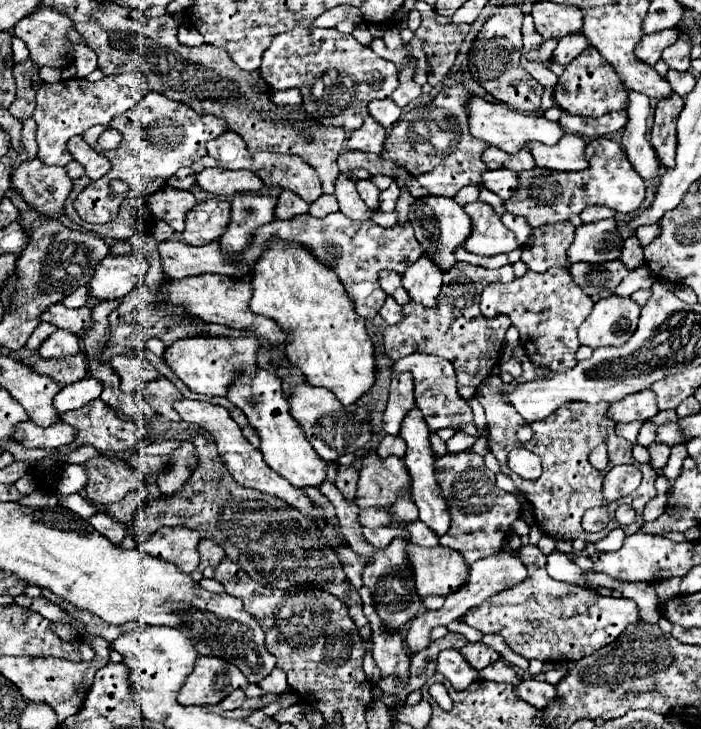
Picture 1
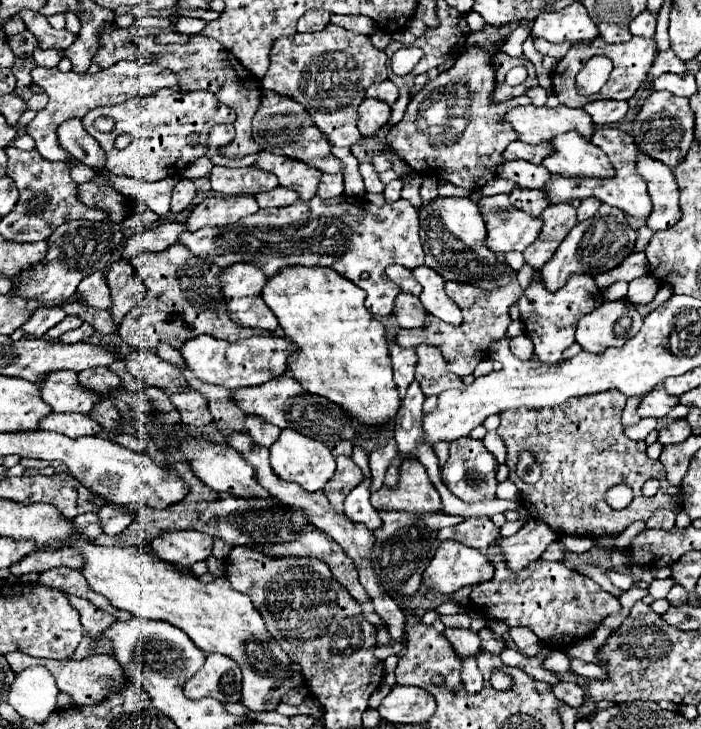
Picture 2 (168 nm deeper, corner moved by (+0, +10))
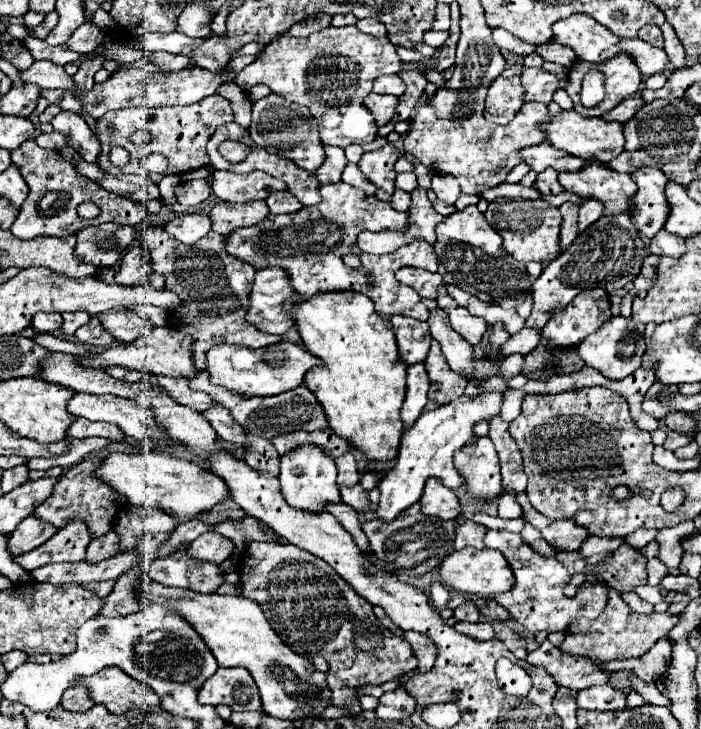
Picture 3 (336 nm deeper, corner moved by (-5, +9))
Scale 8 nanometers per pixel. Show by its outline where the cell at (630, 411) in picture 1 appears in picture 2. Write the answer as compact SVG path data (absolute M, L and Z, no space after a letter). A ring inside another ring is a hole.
M655 388L651 392L647 392L641 400L641 404L637 406L637 414L639 416L653 416L653 418L663 418L675 404L679 398L673 398L665 392L665 388Z

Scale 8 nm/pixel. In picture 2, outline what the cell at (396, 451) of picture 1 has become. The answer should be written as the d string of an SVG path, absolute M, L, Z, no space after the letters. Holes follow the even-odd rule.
M389 438L387 444L379 450L375 450L371 456L369 456L369 468L371 468L371 474L373 474L373 490L379 490L383 486L383 480L385 480L385 472L389 468L389 462L395 458L397 454L397 442L395 438Z

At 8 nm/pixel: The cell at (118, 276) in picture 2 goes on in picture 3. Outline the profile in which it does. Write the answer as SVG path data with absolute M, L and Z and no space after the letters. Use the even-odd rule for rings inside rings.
M146 247L130 249L120 263L118 273L114 275L116 283L134 285L134 283L150 283L152 287L162 287L164 277L152 269L150 251Z

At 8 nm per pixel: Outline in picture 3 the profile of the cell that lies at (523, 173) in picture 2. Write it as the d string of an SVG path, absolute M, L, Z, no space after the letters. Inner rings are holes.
M546 169L538 175L538 181L534 183L534 187L542 193L542 195L558 195L562 193L562 185L558 183L558 171L554 169Z

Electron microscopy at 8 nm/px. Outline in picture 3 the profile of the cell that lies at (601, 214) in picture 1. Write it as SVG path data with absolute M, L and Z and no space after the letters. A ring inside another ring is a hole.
M584 201L580 205L580 221L578 221L580 231L590 227L598 217L602 217L602 207L598 207L598 203L594 203L594 201Z

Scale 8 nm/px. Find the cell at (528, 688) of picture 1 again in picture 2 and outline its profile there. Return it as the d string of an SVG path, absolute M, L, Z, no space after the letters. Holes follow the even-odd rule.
M557 682L551 686L551 692L555 694L555 698L559 698L561 702L577 708L585 702L585 690L573 682Z

